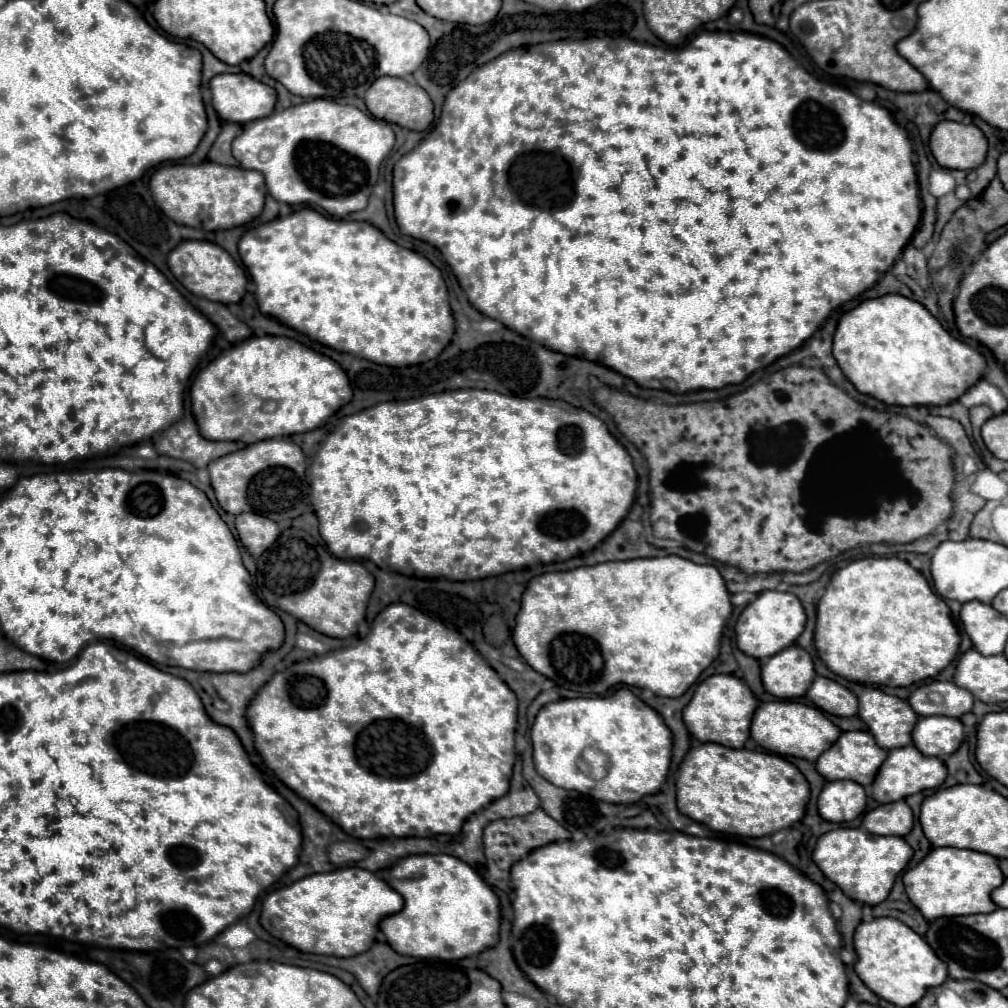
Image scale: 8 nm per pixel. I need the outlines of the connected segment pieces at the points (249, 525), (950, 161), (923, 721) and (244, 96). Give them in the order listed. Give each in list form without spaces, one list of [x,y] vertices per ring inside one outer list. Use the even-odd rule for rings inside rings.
[[[258,513],[236,515],[236,531],[238,531],[242,545],[254,557],[260,557],[278,539],[278,533],[280,533],[274,521]]]
[[[940,121],[930,135],[930,151],[944,169],[976,169],[986,159],[988,141],[976,125]]]
[[[920,717],[912,741],[920,753],[932,757],[952,755],[964,741],[962,723],[954,717]]]
[[[222,73],[210,79],[212,107],[222,121],[248,123],[274,111],[276,91],[246,73]]]

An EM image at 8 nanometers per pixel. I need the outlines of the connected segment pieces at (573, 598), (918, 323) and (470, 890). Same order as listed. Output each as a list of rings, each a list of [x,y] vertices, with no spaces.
[[[678,555],[652,557],[652,559],[630,559],[630,561],[606,561],[606,563],[598,563],[592,567],[578,567],[572,571],[554,571],[554,573],[544,573],[544,575],[534,577],[528,583],[526,593],[522,595],[522,607],[516,617],[516,627],[514,627],[512,639],[514,639],[518,653],[526,659],[526,663],[534,671],[552,679],[558,687],[566,687],[566,689],[578,691],[582,695],[598,695],[616,685],[632,685],[632,687],[650,689],[654,695],[680,697],[700,677],[700,673],[718,657],[722,627],[728,621],[730,611],[732,611],[730,593],[726,589],[722,575],[718,573],[718,569],[714,565],[698,565],[698,563],[678,557]]]
[[[898,293],[866,299],[852,311],[846,311],[836,327],[836,349],[832,349],[832,355],[842,371],[846,367],[844,375],[860,393],[872,395],[888,405],[948,405],[968,391],[986,369],[986,361],[976,349],[954,339],[922,303]]]
[[[410,855],[386,871],[386,883],[404,897],[402,911],[384,917],[380,931],[400,953],[422,959],[456,961],[498,943],[500,905],[492,887],[462,859],[452,855]]]

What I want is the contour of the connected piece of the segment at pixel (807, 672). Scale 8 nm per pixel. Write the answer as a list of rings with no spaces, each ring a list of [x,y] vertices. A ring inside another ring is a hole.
[[[790,645],[762,663],[760,677],[764,689],[774,697],[794,699],[802,697],[810,687],[814,679],[814,665],[802,647]]]

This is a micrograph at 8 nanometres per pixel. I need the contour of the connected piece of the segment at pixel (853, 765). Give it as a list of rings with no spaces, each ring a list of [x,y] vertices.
[[[846,731],[838,737],[838,741],[826,753],[822,753],[822,757],[818,757],[816,771],[826,781],[850,779],[850,781],[856,781],[856,783],[866,787],[874,781],[874,777],[876,777],[884,759],[886,759],[886,751],[876,745],[876,741],[870,733],[866,733],[866,731]]]

